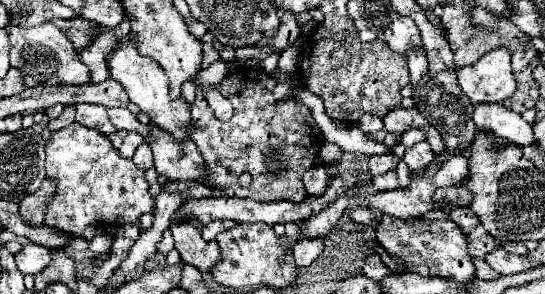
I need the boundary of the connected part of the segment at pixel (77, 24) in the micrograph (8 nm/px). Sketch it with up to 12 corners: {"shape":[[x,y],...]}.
{"shape":[[77,16],[51,20],[75,50],[91,42],[97,24]]}

